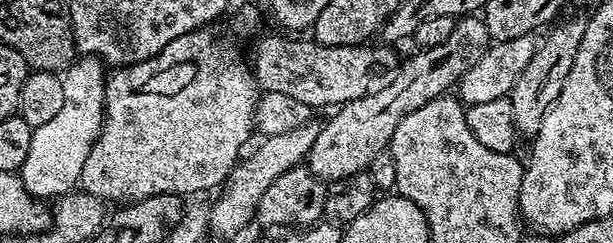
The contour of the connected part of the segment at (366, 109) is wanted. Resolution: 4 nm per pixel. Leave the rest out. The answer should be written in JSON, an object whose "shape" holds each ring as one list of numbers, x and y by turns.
{"shape":[[460,16,453,27,453,35,449,35,441,47,419,49,408,61,406,58,389,87,381,87,381,91,338,106,330,114,332,117,319,126,317,143,313,143,307,155,307,168,324,183,370,170,373,159,390,146,397,123,401,123,409,111,417,111,417,107,425,107,425,103,454,90,465,71,477,64,492,43,482,16]]}

